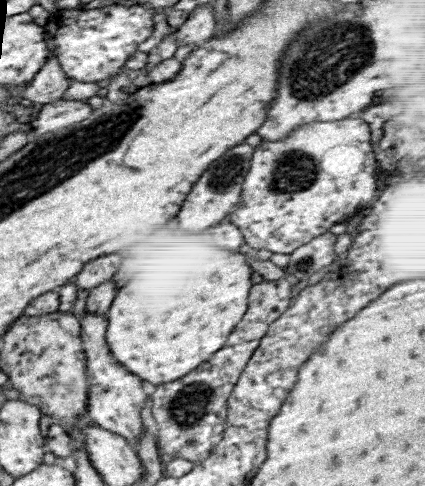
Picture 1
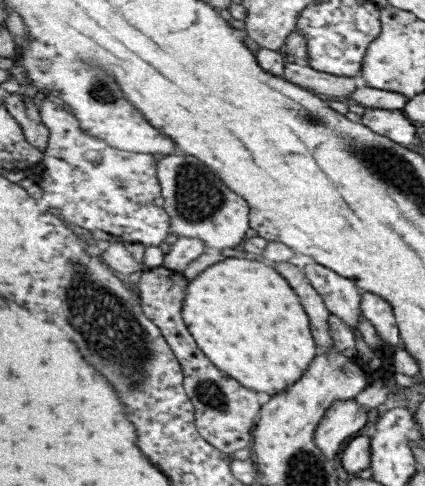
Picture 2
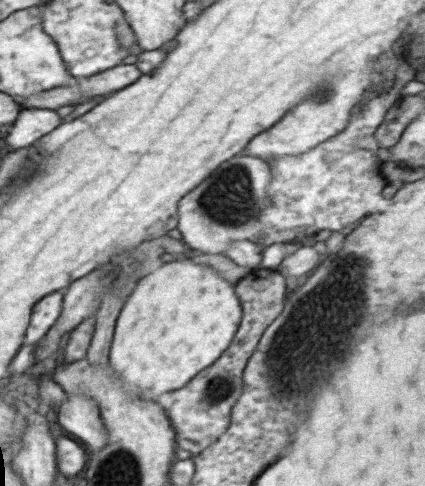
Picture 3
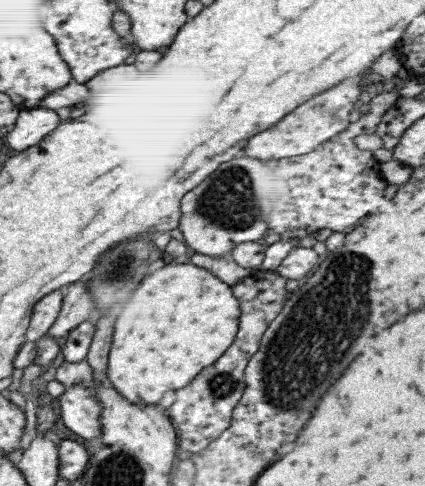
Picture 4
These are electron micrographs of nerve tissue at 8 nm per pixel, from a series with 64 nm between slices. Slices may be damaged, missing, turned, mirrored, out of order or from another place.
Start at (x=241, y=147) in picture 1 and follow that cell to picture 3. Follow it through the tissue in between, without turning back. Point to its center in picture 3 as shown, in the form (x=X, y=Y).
(x=227, y=207)

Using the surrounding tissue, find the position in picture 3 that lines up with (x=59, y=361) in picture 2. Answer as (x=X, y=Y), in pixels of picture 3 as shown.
(x=365, y=361)

